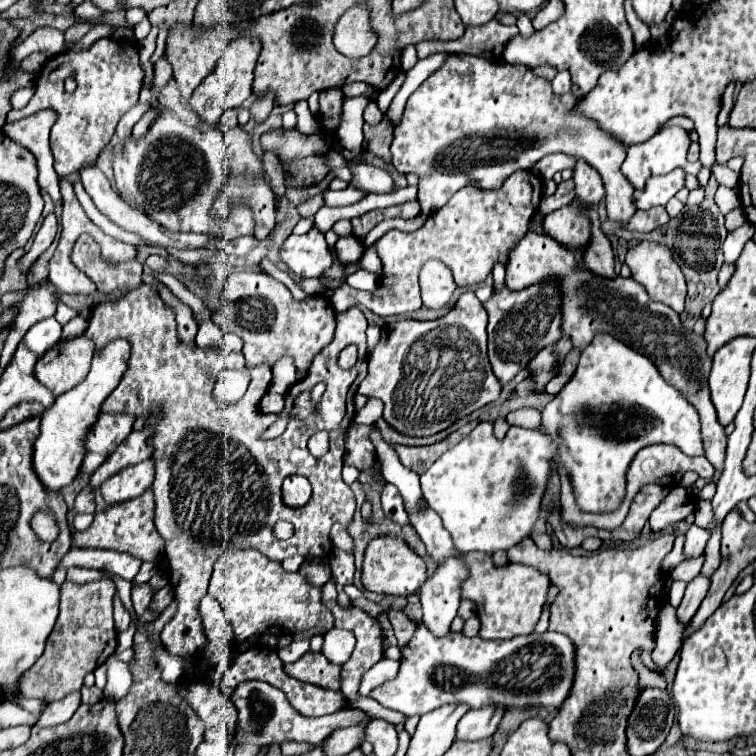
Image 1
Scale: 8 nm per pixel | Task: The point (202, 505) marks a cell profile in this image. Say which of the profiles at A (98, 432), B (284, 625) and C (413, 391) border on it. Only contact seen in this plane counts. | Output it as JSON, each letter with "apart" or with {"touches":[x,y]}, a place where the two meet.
{"A":{"touches":[120,412]},"B":{"touches":[238,548]},"C":{"touches":[366,373]}}

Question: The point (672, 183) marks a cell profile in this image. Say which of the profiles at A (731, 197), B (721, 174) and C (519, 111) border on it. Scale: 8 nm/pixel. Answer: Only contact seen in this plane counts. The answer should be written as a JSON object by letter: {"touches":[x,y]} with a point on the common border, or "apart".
{"A":"apart","B":"apart","C":{"touches":[632,200]}}

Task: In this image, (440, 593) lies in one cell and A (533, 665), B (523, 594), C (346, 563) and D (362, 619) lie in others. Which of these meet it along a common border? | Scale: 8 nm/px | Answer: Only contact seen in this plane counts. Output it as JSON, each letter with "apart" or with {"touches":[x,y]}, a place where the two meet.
{"A":{"touches":[433,632]},"B":{"touches":[462,583]},"C":"apart","D":"apart"}

